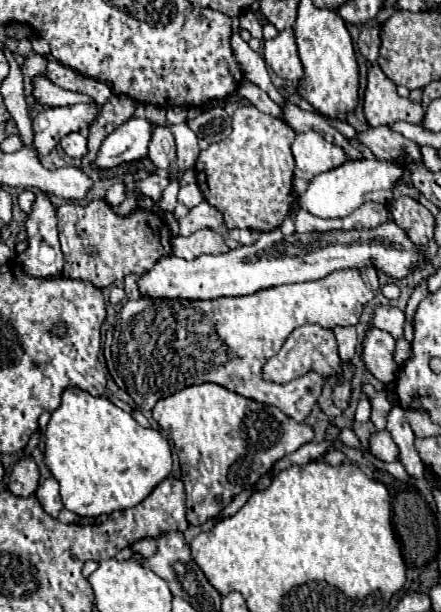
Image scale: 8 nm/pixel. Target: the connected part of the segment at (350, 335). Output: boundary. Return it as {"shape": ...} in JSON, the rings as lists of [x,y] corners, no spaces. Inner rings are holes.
{"shape":[[[335,326],[333,328],[337,344],[339,344],[339,356],[343,360],[351,360],[357,350],[357,330],[355,326]]]}

